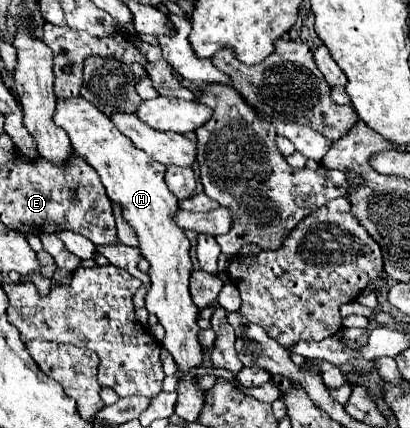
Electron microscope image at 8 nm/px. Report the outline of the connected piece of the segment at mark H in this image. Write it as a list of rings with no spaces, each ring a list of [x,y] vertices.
[[[83,97],[57,99],[57,111],[53,117],[55,125],[63,127],[71,139],[75,153],[87,159],[87,163],[99,173],[101,183],[107,189],[107,197],[121,207],[123,219],[133,227],[139,239],[141,255],[149,261],[151,287],[145,295],[145,309],[153,313],[165,327],[165,337],[161,345],[173,355],[179,371],[191,371],[199,367],[203,347],[197,339],[199,309],[189,295],[191,259],[189,259],[189,239],[173,217],[179,211],[177,197],[169,191],[165,183],[165,165],[159,165],[137,149],[129,137],[125,137],[109,117],[105,117],[95,105]]]

